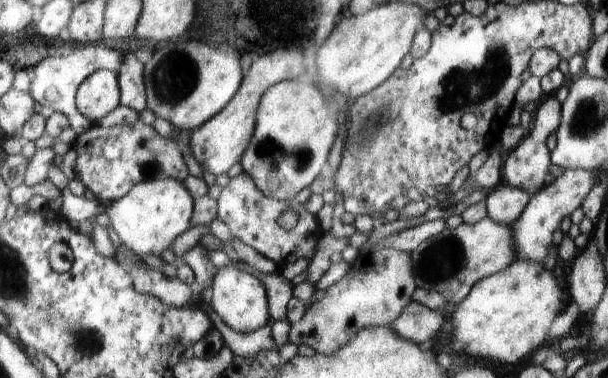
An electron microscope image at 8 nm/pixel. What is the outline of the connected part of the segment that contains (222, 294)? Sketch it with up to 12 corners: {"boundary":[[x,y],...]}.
{"boundary":[[231,264],[216,271],[207,297],[233,330],[267,322],[260,278]]}

